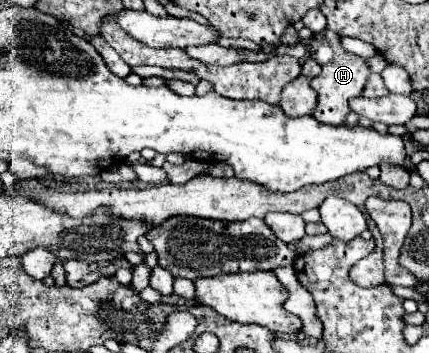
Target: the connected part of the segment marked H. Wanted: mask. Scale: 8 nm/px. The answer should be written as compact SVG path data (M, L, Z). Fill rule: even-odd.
M322 30L320 34L314 34L314 36L312 36L312 46L314 46L314 58L316 58L316 60L320 62L320 66L322 66L322 72L310 82L310 86L312 86L312 88L316 90L316 94L318 94L318 104L316 104L314 112L312 112L312 116L314 116L318 122L322 122L322 124L342 126L342 124L346 122L348 112L350 112L348 100L362 94L364 84L366 84L366 78L370 76L368 64L366 64L364 58L346 52L346 50L340 46L340 36L334 34L332 30ZM318 50L322 50L320 54L330 52L330 56L326 58L326 62L322 62L324 58L318 56Z

